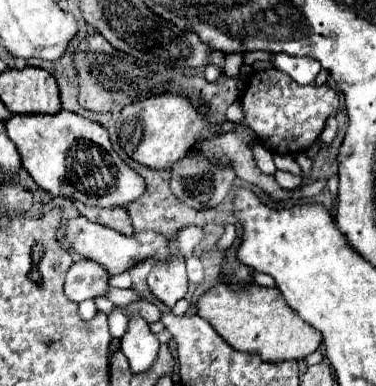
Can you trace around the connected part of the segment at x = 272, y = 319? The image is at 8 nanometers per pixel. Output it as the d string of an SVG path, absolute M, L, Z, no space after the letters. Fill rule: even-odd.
M215 285L197 301L197 315L213 325L213 329L233 347L245 353L255 353L261 361L301 361L321 345L321 333L305 323L283 299L279 289L259 285Z

